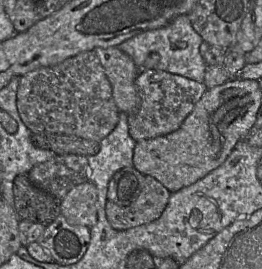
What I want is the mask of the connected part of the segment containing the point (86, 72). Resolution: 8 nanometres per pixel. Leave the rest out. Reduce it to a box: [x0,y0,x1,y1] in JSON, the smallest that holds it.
[16,50,119,142]

